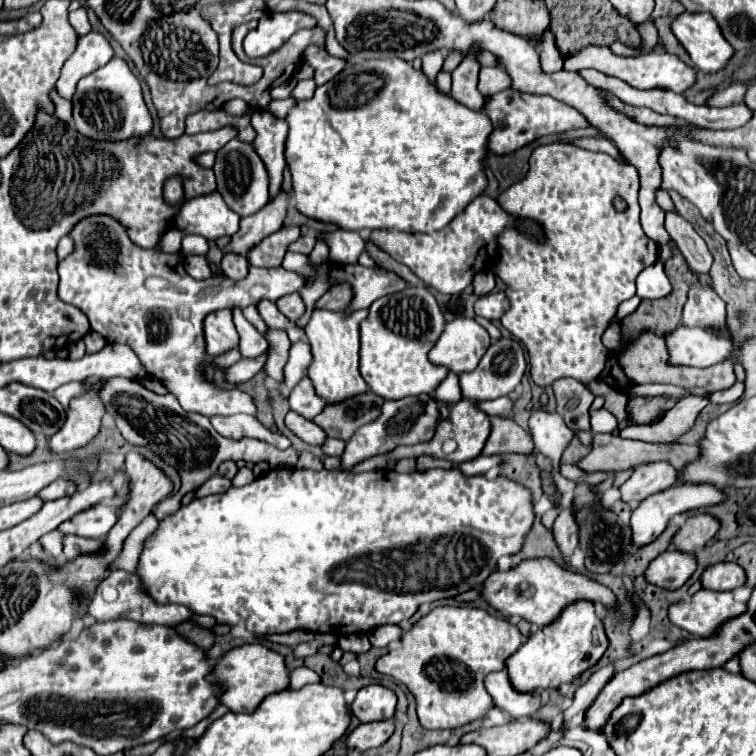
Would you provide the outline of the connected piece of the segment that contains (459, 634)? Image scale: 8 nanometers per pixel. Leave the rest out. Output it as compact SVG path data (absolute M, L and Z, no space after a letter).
M442 605L432 609L426 617L418 619L408 631L404 631L400 645L392 647L376 661L376 671L402 681L416 697L418 717L424 729L462 727L470 721L484 719L484 713L492 707L492 699L484 689L484 677L492 671L502 671L504 661L522 645L522 635L516 625L506 619L492 617L484 609Z

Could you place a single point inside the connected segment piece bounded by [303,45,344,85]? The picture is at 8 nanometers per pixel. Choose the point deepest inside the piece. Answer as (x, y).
(326, 67)

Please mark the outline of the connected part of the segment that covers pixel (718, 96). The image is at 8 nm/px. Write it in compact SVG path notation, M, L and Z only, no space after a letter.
M742 81L732 83L732 85L728 85L726 89L716 91L710 99L706 99L706 105L708 105L708 107L730 107L730 105L740 105L740 103L744 103L744 95L746 95L748 87L750 87L750 85L748 85L748 83L742 83Z

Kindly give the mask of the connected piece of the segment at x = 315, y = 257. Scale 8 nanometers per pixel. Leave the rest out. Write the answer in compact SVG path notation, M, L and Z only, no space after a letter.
M318 239L314 251L310 253L310 261L312 261L312 265L318 265L318 263L322 263L322 261L328 261L328 253L330 253L330 249L328 249L326 241L324 241L324 239Z

